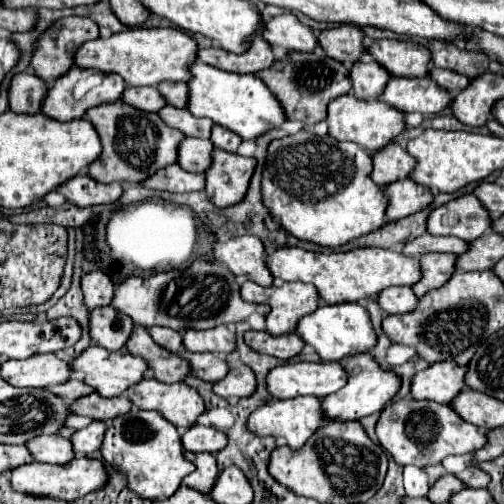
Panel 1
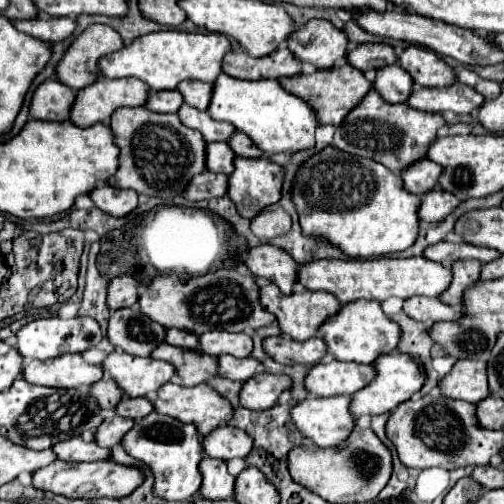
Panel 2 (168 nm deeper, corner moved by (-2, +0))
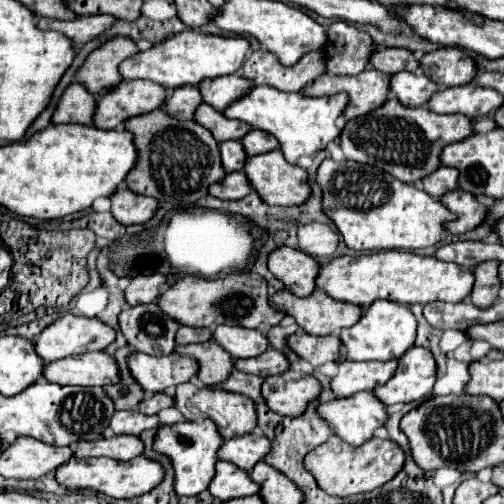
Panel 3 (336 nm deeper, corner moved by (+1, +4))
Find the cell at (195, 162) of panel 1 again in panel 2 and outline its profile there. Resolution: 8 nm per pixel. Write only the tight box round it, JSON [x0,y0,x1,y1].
[205,142,233,172]

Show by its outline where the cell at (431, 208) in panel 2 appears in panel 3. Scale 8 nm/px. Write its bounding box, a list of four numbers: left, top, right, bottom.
[442,190,488,234]

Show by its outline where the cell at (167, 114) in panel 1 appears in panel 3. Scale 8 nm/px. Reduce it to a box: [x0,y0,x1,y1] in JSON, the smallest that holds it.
[196,104,252,142]

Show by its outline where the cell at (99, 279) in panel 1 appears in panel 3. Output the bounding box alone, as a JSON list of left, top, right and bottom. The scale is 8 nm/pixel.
[124,274,166,306]

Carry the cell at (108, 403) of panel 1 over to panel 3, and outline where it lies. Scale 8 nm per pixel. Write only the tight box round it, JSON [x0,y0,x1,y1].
[138,392,174,414]

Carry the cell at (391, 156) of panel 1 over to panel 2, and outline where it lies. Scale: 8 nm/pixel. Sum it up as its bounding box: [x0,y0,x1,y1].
[399,160,441,196]

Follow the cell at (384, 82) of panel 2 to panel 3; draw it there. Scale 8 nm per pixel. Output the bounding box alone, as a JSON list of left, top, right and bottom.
[390,72,442,106]

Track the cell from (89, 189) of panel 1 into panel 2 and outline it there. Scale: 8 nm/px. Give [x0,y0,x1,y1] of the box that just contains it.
[89,186,137,216]

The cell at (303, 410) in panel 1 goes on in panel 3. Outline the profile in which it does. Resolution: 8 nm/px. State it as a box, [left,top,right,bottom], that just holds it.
[318,392,388,446]

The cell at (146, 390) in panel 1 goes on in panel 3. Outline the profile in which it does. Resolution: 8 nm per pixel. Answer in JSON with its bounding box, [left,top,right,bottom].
[174,382,258,440]

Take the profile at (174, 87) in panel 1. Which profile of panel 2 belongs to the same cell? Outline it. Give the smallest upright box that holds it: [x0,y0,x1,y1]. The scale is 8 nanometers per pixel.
[177,80,213,110]

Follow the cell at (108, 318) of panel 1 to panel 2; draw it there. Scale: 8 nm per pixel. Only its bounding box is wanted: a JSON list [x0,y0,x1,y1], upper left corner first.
[107,306,165,356]

